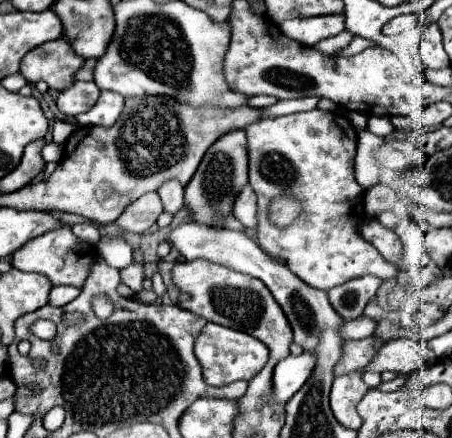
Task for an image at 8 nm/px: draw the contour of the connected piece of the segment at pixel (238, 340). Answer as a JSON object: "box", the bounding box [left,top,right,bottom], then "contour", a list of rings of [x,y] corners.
{"box":[195,323,269,387],"contour":[[[207,323],[203,327],[199,339],[195,341],[195,353],[203,367],[203,379],[215,387],[221,387],[239,379],[251,381],[265,367],[269,359],[269,349],[259,339],[243,331],[221,327],[217,323]]]}

